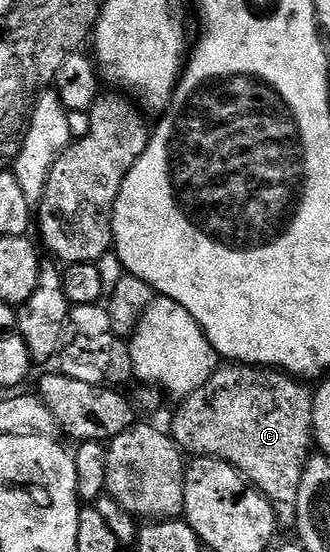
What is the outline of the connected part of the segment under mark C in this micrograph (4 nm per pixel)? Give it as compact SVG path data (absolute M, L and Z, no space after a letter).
M227 363L216 369L205 387L182 398L183 406L176 411L169 428L176 445L188 454L215 457L238 469L271 502L280 526L294 526L301 475L313 453L313 393L303 385L302 380L278 369Z

